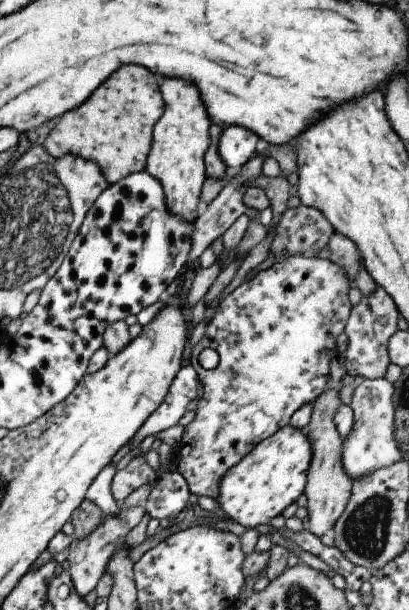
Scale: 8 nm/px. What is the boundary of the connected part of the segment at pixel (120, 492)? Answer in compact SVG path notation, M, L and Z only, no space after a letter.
M135 456L126 467L116 471L110 484L110 493L117 506L125 500L129 493L133 493L141 485L153 485L158 476L156 471L147 465L144 457Z

